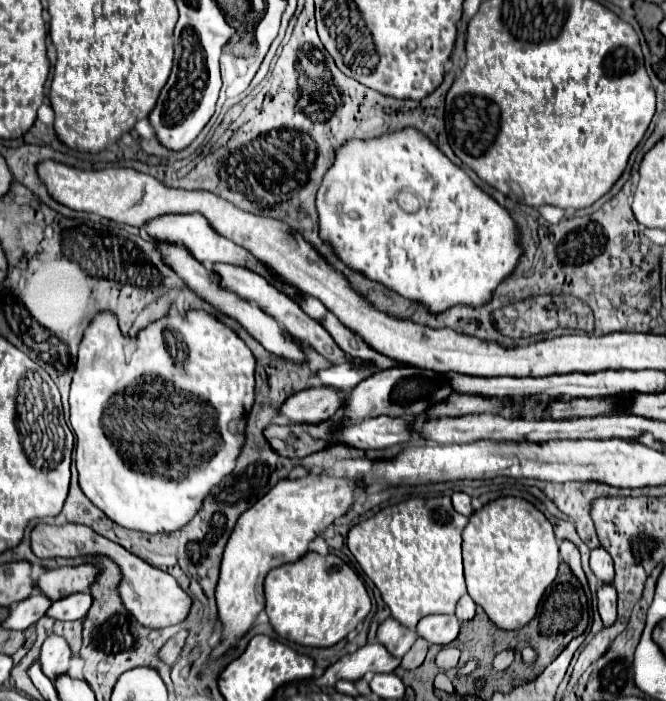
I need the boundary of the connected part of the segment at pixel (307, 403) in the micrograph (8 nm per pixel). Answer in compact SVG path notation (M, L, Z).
M330 386L302 390L292 398L288 398L282 406L282 414L288 416L292 422L300 422L300 424L326 422L340 410L342 410L342 396L338 394L338 390Z

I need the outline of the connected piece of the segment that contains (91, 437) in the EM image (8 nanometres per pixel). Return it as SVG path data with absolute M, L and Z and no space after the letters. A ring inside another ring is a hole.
M190 310L182 316L166 316L154 324L150 324L148 328L140 330L140 334L134 338L122 336L118 322L112 314L98 314L92 320L92 324L88 326L84 340L80 344L78 362L75 363L72 386L70 386L70 426L76 434L78 482L80 482L82 492L86 494L86 498L90 498L90 502L96 508L100 508L112 522L116 522L124 528L146 532L146 534L172 534L172 532L182 530L198 514L204 498L210 496L212 488L216 484L220 484L222 478L232 474L232 470L236 466L238 454L242 452L242 446L246 444L248 414L256 400L254 372L256 372L256 360L254 360L254 354L250 352L250 348L228 326L224 326L220 320L216 320L216 316L212 316L204 310ZM168 414L178 414L178 420L180 420L174 430L174 456L168 456L166 448L162 446L162 426L168 428Z

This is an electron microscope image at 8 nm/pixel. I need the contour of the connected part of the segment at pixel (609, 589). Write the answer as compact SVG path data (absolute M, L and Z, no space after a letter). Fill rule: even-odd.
M602 584L598 588L598 612L604 626L610 626L616 620L616 590L612 584Z

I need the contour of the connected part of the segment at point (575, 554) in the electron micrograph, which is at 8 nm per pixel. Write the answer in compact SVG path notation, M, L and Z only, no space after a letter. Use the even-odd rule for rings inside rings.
M560 542L560 556L562 560L570 566L570 570L574 572L574 576L580 580L580 584L586 586L586 576L582 572L582 566L580 566L580 552L578 548L572 544L572 542Z

